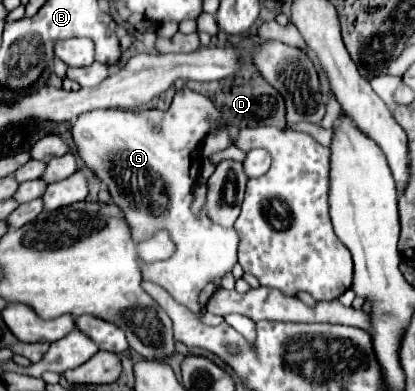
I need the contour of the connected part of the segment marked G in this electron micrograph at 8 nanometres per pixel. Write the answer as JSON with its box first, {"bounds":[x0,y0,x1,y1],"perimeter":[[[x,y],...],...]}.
{"bounds":[71,86,239,314],"perimeter":[[[185,86],[183,90],[177,90],[177,92],[175,92],[175,98],[173,98],[169,110],[165,110],[165,112],[163,112],[163,110],[157,110],[157,108],[155,108],[155,110],[113,110],[113,108],[109,108],[109,110],[101,110],[101,114],[83,114],[83,116],[79,116],[79,118],[73,122],[73,126],[71,126],[71,138],[73,138],[73,142],[75,142],[77,156],[79,156],[79,158],[85,162],[85,166],[101,180],[101,184],[111,192],[113,202],[119,206],[119,210],[123,212],[123,218],[125,218],[127,226],[131,228],[131,238],[137,240],[137,242],[143,242],[143,240],[153,238],[155,232],[165,230],[165,232],[169,232],[169,236],[171,236],[171,240],[173,240],[173,244],[175,244],[175,252],[173,252],[171,258],[167,258],[167,260],[157,260],[157,262],[151,262],[151,264],[145,264],[145,262],[141,264],[143,280],[149,280],[149,282],[159,284],[159,286],[165,288],[179,304],[183,304],[185,308],[189,308],[189,310],[195,312],[195,314],[201,314],[201,312],[205,310],[205,304],[209,302],[209,298],[213,296],[213,292],[219,288],[219,282],[221,282],[223,274],[229,272],[229,270],[233,268],[233,264],[237,262],[237,244],[239,244],[237,232],[235,232],[233,228],[221,228],[221,226],[213,224],[213,222],[205,216],[205,210],[203,210],[201,216],[197,216],[197,218],[191,214],[193,186],[195,186],[197,172],[199,172],[199,164],[197,164],[197,160],[193,160],[193,154],[195,154],[199,142],[209,134],[209,118],[219,120],[219,122],[225,122],[225,120],[221,118],[221,114],[217,112],[217,108],[213,106],[211,100],[207,100],[205,96],[201,96],[201,94],[197,94],[197,92],[193,92],[193,90],[189,90],[189,88]]]}

